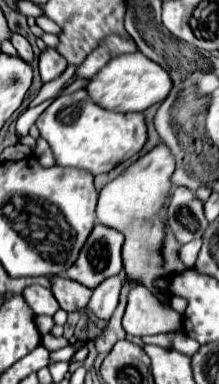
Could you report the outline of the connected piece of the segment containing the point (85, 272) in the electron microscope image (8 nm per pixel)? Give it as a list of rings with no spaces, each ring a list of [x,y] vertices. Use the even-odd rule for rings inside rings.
[[[100,223],[94,225],[94,229],[90,231],[84,247],[80,249],[78,259],[74,261],[74,265],[64,275],[72,281],[78,281],[78,283],[94,289],[98,283],[102,283],[102,279],[106,279],[110,275],[116,275],[122,269],[122,257],[120,257],[122,243],[124,243],[124,235],[118,233],[116,229],[100,225]]]

